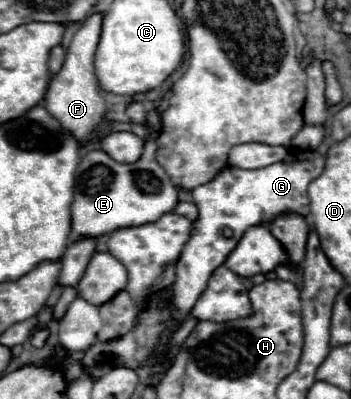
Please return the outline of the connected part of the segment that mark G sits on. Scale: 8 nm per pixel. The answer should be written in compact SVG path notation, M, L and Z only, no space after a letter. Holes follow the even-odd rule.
M294 150L290 152L290 156L284 162L276 162L272 166L264 166L258 170L242 170L242 168L234 168L234 166L226 166L214 180L198 186L192 190L194 196L194 204L198 206L198 218L192 224L192 232L188 242L184 244L184 250L176 262L176 282L172 286L172 300L174 300L174 318L182 320L190 314L194 302L200 298L202 290L206 288L206 282L210 278L210 274L224 264L226 256L236 248L238 240L242 238L242 234L254 226L254 224L268 224L272 220L276 220L280 214L310 214L310 202L308 202L308 184L310 180L318 178L324 170L324 156L316 150ZM224 228L230 230L232 236L224 236Z

